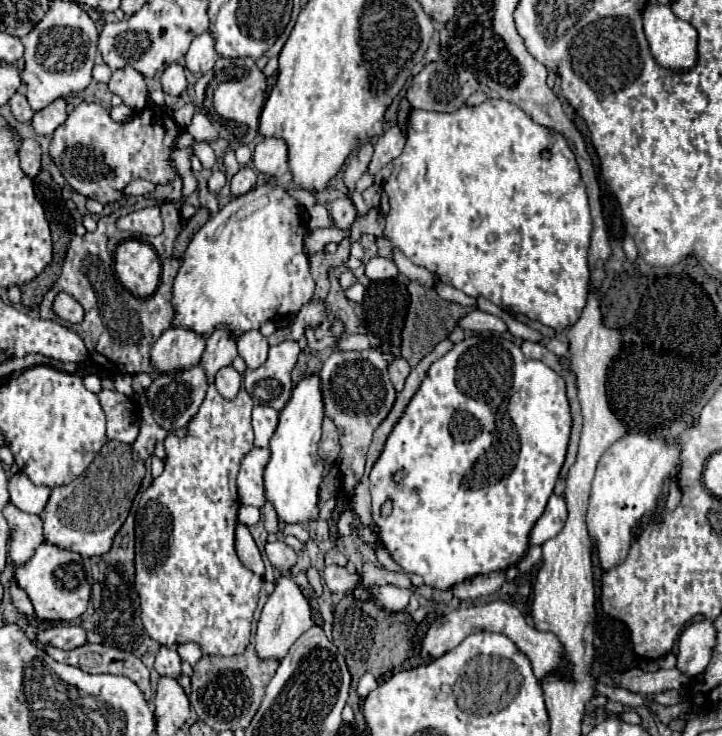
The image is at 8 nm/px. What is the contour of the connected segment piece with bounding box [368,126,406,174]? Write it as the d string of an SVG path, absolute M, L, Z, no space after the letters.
M398 126L388 128L376 142L374 142L374 156L370 160L368 170L372 174L376 174L382 166L386 166L388 162L392 162L394 158L398 158L404 150L406 144L406 136Z

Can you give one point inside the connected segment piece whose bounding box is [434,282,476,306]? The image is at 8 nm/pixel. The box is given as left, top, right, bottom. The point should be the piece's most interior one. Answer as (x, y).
(448, 292)

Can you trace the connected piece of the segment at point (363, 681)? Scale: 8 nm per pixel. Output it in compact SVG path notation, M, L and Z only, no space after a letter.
M364 674L364 676L360 678L358 686L356 686L356 694L364 700L376 686L378 686L378 680L376 680L372 674Z

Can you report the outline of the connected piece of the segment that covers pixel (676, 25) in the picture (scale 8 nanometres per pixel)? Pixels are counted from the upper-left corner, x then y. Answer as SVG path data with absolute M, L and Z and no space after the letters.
M648 2L644 12L642 12L642 22L644 22L644 34L648 38L652 56L656 62L664 68L670 70L688 70L696 64L696 44L698 44L698 34L692 24L686 20L680 20L670 6L660 6Z

